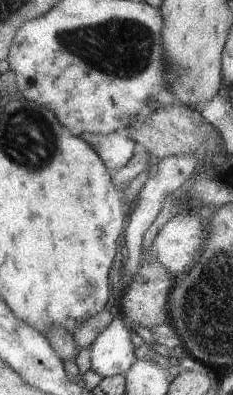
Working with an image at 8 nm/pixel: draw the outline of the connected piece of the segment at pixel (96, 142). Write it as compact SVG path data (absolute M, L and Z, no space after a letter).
M117 131L107 135L84 133L82 138L93 146L111 173L125 166L134 154L135 142L125 133Z

